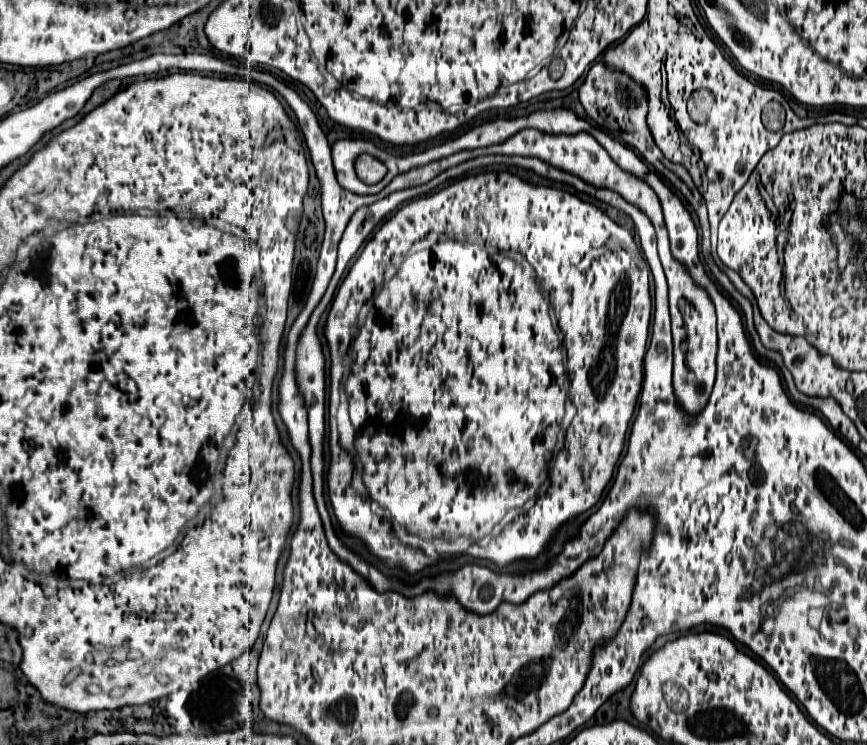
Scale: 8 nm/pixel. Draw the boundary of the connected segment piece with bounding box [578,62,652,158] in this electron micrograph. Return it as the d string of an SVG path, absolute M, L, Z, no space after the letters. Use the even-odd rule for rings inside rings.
M596 62L578 88L578 98L592 122L596 122L602 130L616 134L616 138L620 138L630 148L640 152L644 150L644 158L652 158L652 136L646 126L646 92L634 80L628 80L628 76L608 70L602 62Z

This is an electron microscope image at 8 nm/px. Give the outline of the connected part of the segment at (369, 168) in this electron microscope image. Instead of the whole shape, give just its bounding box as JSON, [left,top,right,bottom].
[356,156,386,184]

